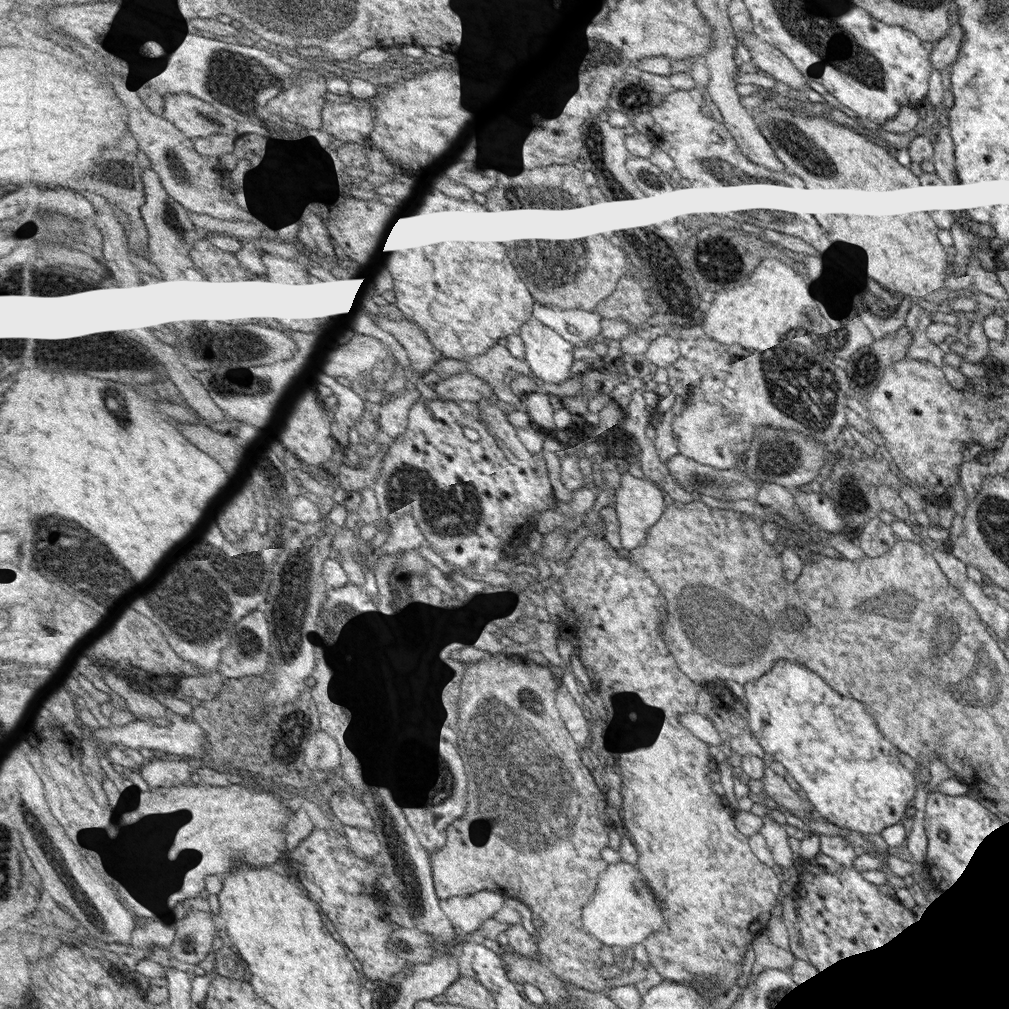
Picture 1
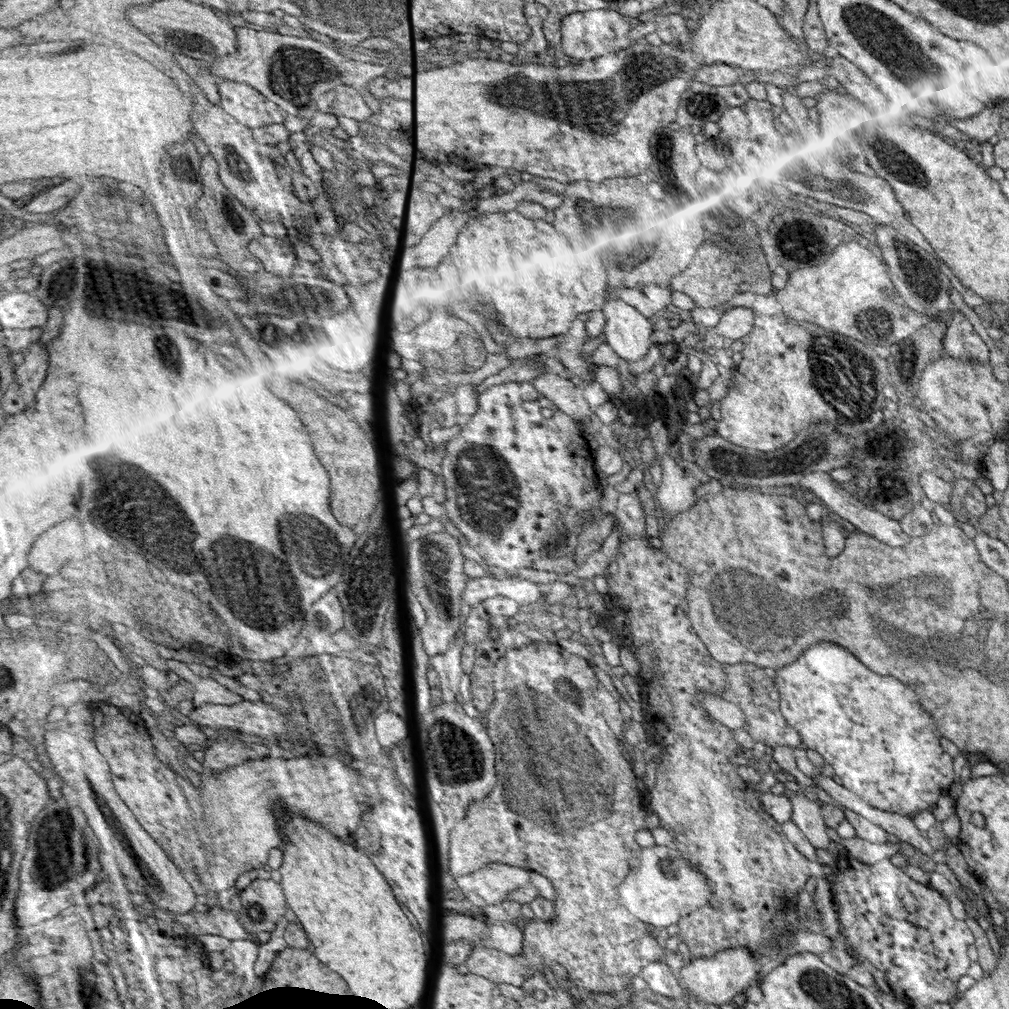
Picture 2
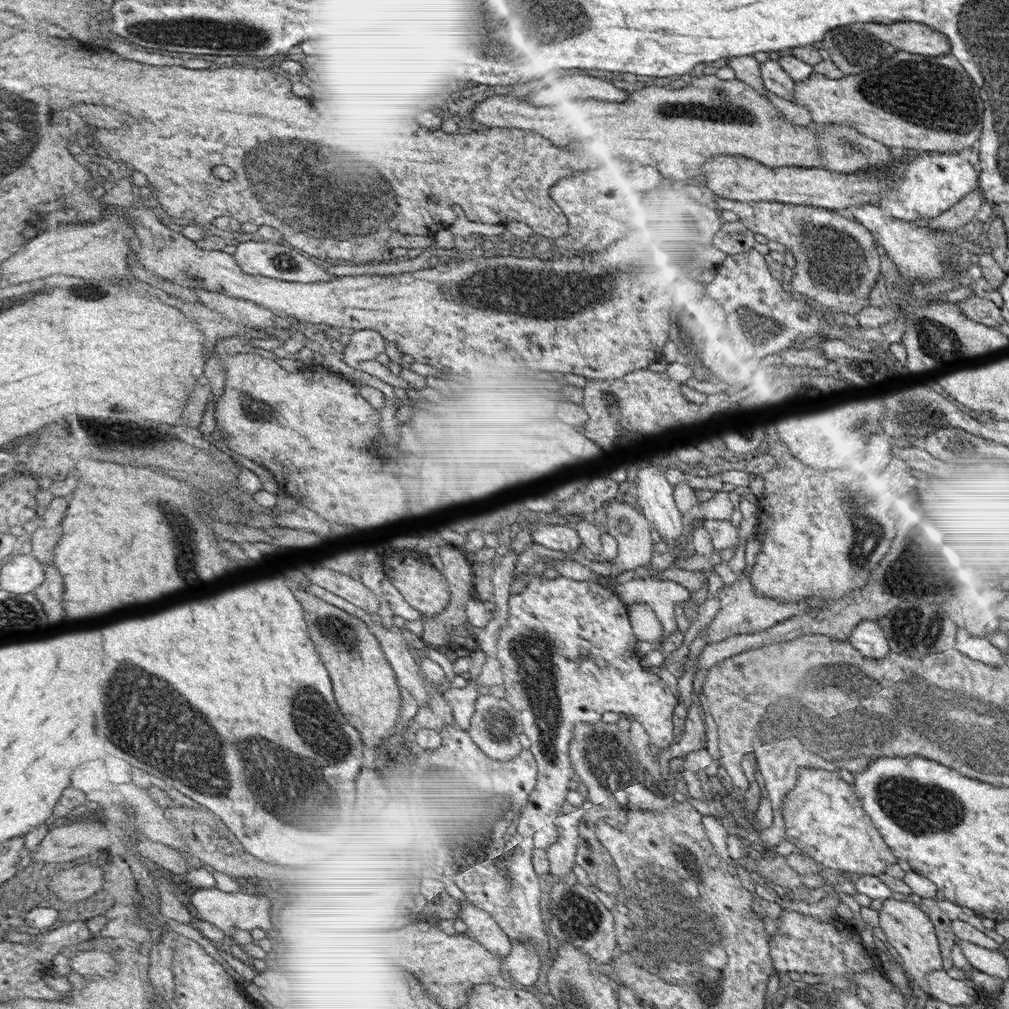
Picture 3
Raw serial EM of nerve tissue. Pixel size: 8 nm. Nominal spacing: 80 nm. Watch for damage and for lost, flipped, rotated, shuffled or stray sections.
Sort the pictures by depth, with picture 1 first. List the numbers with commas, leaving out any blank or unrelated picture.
1, 2, 3

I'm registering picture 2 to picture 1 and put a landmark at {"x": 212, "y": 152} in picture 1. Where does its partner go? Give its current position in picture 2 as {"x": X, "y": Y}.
{"x": 262, "y": 141}

